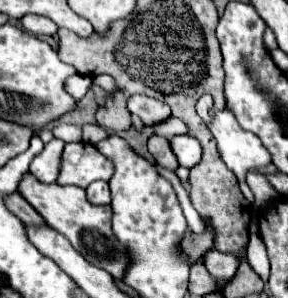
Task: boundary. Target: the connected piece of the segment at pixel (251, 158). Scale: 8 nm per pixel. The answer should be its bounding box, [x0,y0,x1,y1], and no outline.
[195,93,271,206]

